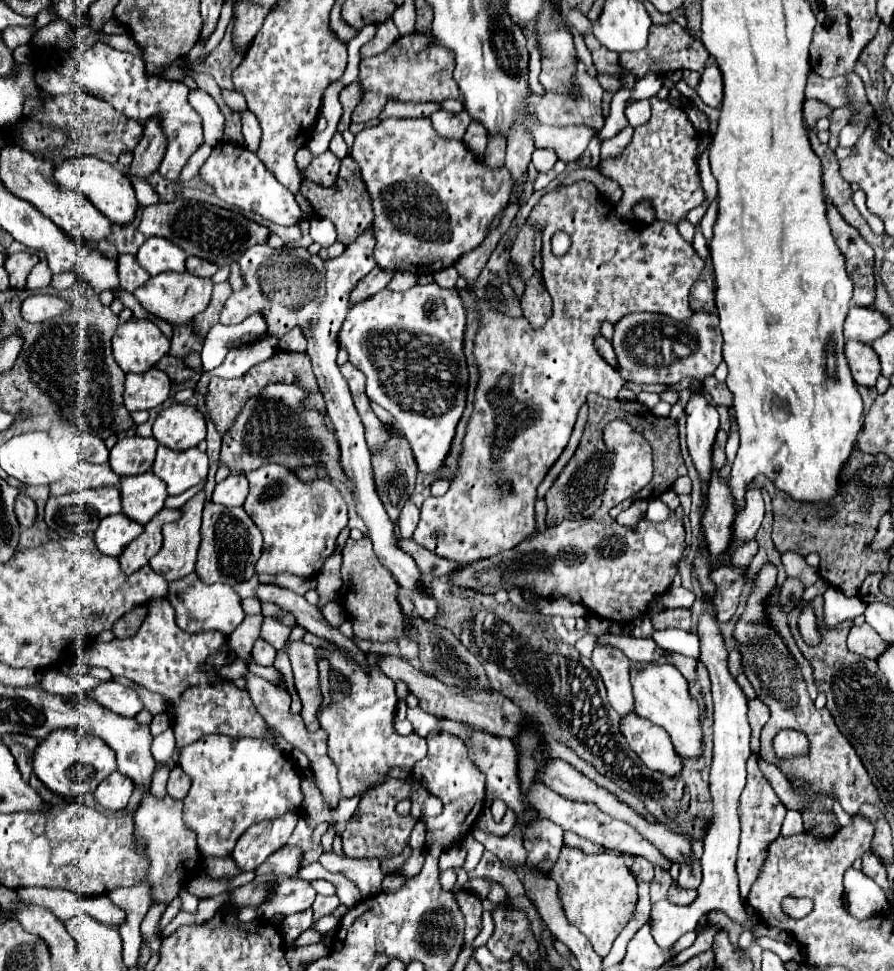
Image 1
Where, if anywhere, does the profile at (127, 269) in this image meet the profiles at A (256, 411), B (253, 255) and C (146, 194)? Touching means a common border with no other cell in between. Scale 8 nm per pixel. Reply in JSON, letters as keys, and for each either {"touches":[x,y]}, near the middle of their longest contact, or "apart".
{"A":"apart","B":"apart","C":"apart"}

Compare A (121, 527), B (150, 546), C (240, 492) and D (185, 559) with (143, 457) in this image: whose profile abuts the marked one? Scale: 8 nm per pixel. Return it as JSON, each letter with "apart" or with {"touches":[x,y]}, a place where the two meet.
{"A":"apart","B":"apart","C":"apart","D":"apart"}

